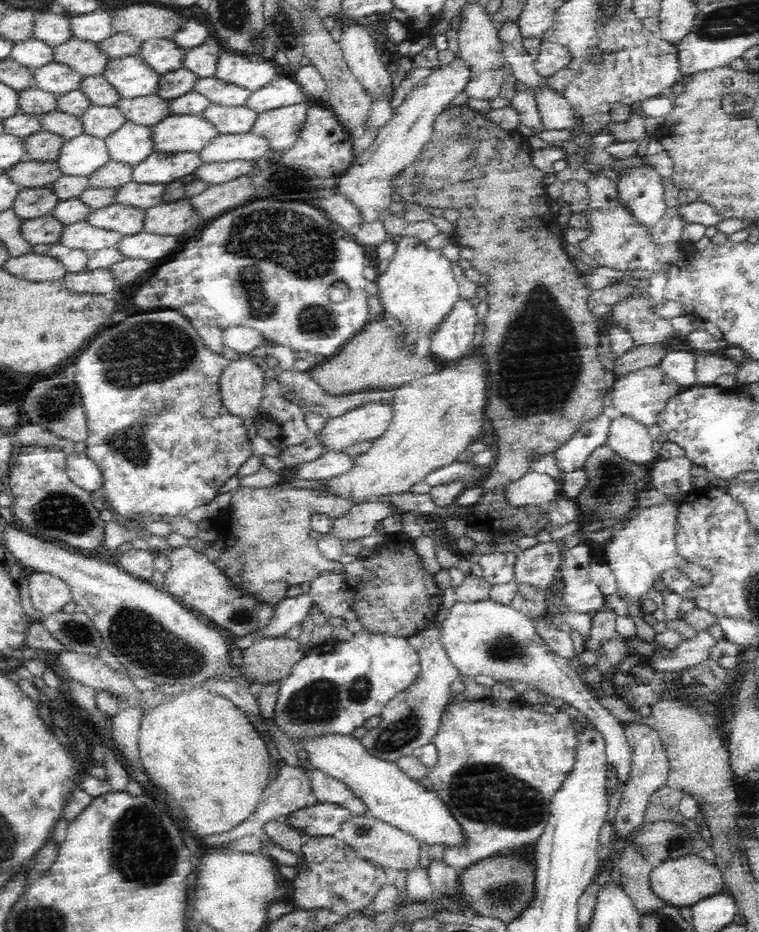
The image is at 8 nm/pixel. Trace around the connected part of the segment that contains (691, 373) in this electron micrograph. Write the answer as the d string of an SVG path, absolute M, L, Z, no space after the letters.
M673 350L662 359L660 367L678 388L692 386L697 383L695 355L696 352L693 351Z

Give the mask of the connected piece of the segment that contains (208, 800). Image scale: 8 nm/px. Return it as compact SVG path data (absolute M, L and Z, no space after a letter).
M206 687L187 688L141 712L139 759L152 780L172 794L188 817L186 828L197 836L222 834L236 828L257 810L270 778L270 754L261 732L228 697Z

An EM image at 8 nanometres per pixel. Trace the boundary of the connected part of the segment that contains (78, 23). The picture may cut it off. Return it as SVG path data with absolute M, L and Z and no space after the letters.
M94 12L88 15L72 16L74 38L102 42L115 34L113 14Z

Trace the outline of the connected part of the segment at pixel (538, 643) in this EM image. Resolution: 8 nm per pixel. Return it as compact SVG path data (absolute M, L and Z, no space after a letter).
M490 599L477 604L456 602L448 611L446 620L437 627L450 661L460 669L461 674L472 678L490 676L507 684L524 682L546 696L562 698L567 706L582 712L593 727L604 735L607 762L624 784L628 778L631 751L623 722L598 703L598 699L584 685L582 677L570 667L568 659L558 656L538 636L532 619L512 606L492 603Z

